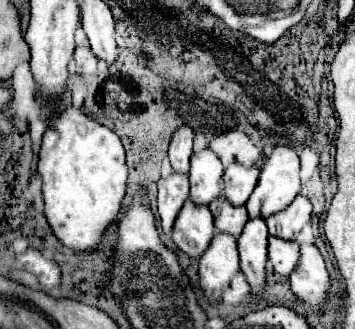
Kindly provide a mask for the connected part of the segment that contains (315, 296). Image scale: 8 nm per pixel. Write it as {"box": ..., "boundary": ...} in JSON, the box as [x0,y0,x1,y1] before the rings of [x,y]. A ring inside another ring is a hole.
{"box":[290,245,330,309],"boundary":[[[302,245],[300,253],[298,267],[290,275],[290,289],[300,301],[320,309],[328,301],[330,273],[316,245]]]}

